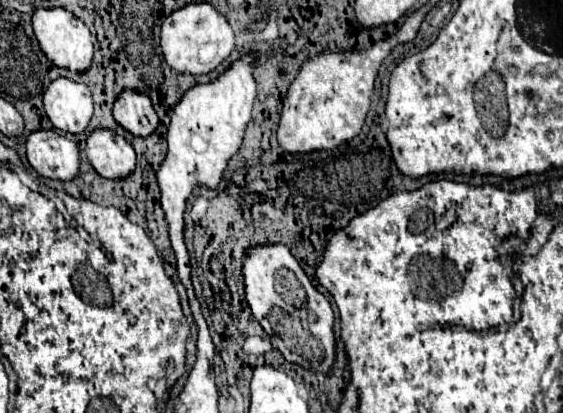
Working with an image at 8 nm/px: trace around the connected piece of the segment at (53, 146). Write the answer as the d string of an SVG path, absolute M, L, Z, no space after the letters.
M38 129L26 137L28 163L48 179L68 181L78 175L78 145L54 129Z

